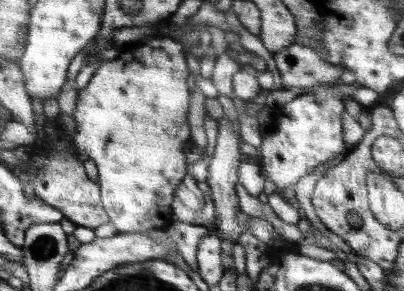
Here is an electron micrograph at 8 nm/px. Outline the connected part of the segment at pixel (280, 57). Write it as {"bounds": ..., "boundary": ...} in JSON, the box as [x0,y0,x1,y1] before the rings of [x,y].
{"bounds":[273,43,344,89],"boundary":[[[298,43],[273,55],[282,78],[281,89],[334,84],[344,72],[341,67],[327,63],[314,50]]]}

